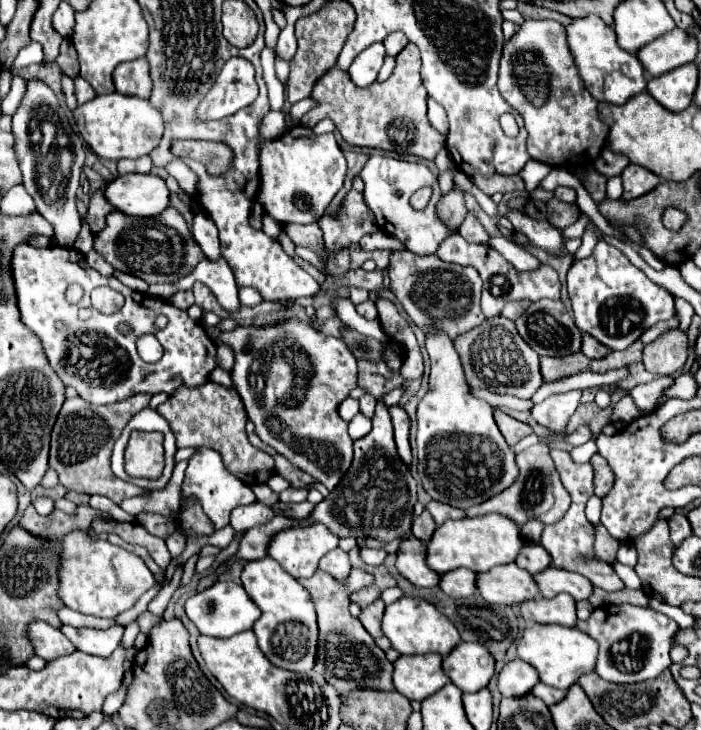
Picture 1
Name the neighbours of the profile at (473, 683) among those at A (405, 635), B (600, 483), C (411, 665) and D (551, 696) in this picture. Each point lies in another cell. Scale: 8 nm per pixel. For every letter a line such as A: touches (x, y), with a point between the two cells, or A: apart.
A: touches (452, 649)
B: apart
C: touches (443, 671)
D: apart

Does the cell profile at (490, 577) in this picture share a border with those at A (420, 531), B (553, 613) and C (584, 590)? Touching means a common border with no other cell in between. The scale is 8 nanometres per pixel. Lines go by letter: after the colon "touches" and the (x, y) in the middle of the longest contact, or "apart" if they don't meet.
A: apart
B: touches (527, 599)
C: touches (536, 585)

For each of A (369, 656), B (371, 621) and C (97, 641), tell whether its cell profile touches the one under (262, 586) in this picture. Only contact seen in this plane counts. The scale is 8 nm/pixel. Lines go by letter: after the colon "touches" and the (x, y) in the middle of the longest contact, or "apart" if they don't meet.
A: touches (316, 618)
B: apart
C: apart

